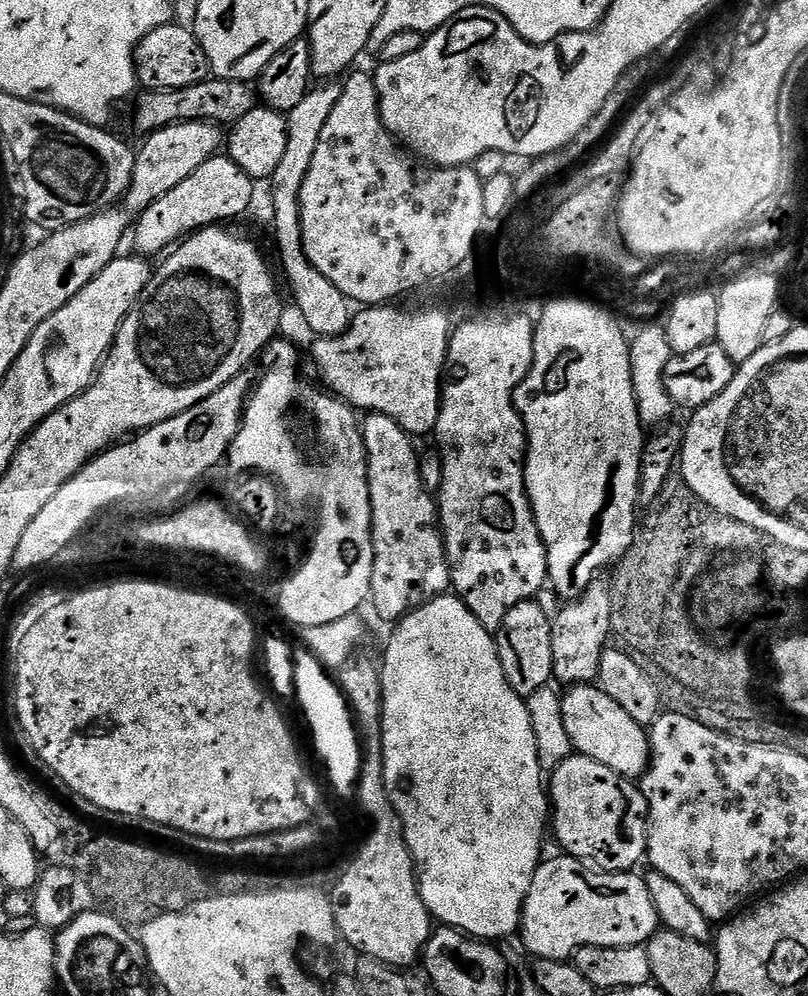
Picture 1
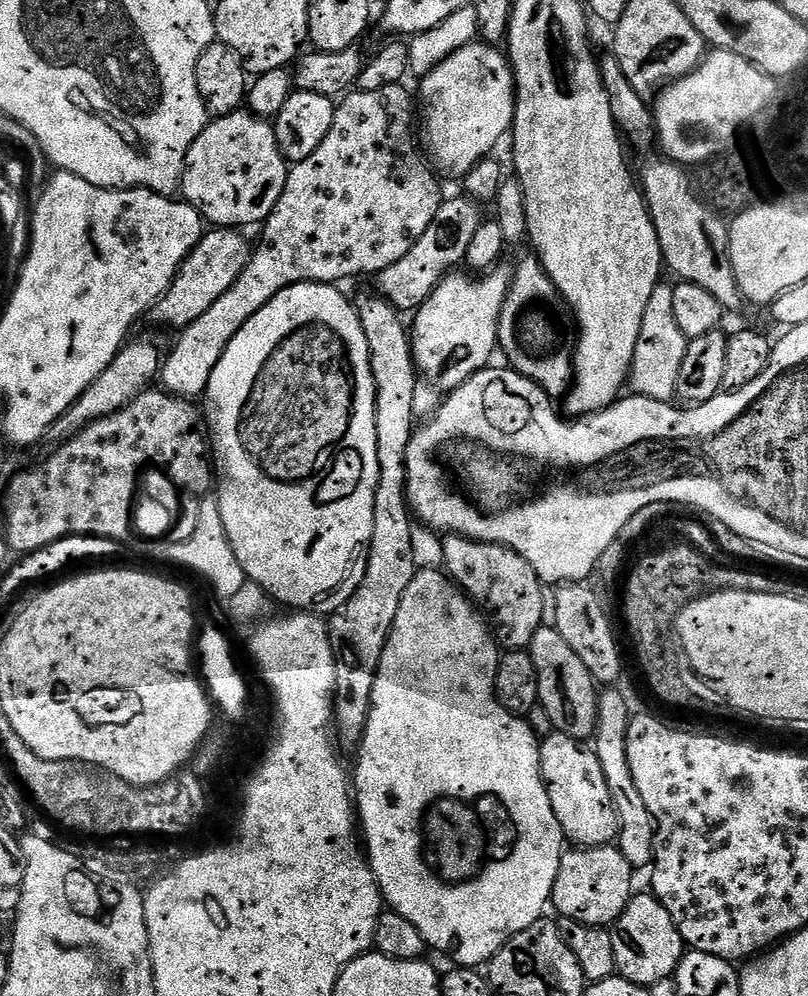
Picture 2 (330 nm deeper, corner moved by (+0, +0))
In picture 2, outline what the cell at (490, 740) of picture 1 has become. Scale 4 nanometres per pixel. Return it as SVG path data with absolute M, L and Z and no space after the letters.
M421 567L419 571L417 571L414 582L410 582L410 586L406 586L406 594L402 594L402 602L398 606L398 614L394 614L394 626L388 636L386 646L382 650L382 662L378 666L376 677L374 678L372 708L368 711L368 724L364 727L364 739L361 740L358 745L360 757L356 760L356 772L354 768L354 804L358 809L358 824L362 829L363 843L366 845L368 864L372 867L372 873L376 876L383 903L387 905L391 911L402 914L402 918L406 918L406 922L410 922L410 926L414 926L414 930L418 930L418 934L422 934L425 945L427 945L431 951L433 948L436 952L445 952L445 954L452 959L451 963L453 965L475 968L477 966L487 965L492 957L496 955L497 950L502 947L507 940L514 938L522 930L534 926L534 922L538 922L545 915L544 907L547 909L552 899L554 882L558 878L558 870L560 869L560 860L564 857L566 851L566 841L562 826L554 814L554 806L550 806L550 794L540 773L540 740L532 733L532 728L528 724L527 719L517 716L514 712L507 712L504 707L496 701L496 675L498 674L498 666L500 665L502 655L501 649L496 643L496 638L492 635L485 617L477 611L472 601L460 591L459 587L457 587L439 567L437 568L438 569Z

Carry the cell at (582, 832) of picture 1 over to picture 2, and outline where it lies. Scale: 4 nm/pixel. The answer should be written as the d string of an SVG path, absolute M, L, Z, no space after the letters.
M553 730L540 740L540 773L565 841L582 848L603 848L619 837L620 816L616 813L616 803L612 801L610 786L606 786L602 762L598 762L591 747Z

